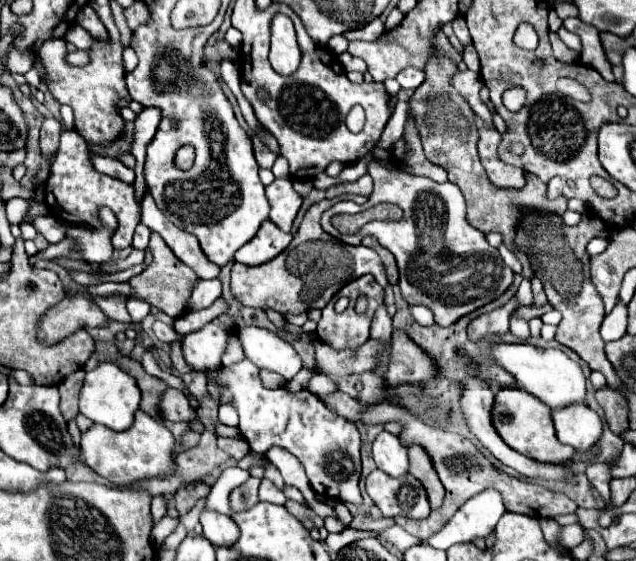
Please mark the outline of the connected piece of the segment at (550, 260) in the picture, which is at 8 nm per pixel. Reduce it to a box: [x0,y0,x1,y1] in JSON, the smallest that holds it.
[518,215,620,387]

